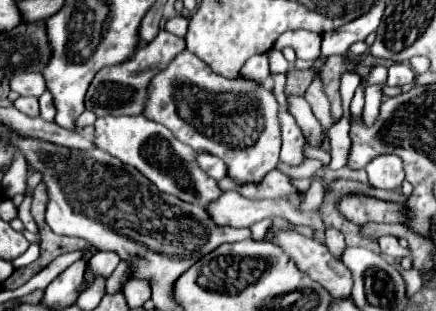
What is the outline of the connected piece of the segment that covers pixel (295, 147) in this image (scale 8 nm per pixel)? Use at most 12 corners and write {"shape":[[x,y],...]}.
{"shape":[[278,113],[280,161],[302,163],[304,139],[290,113]]}

